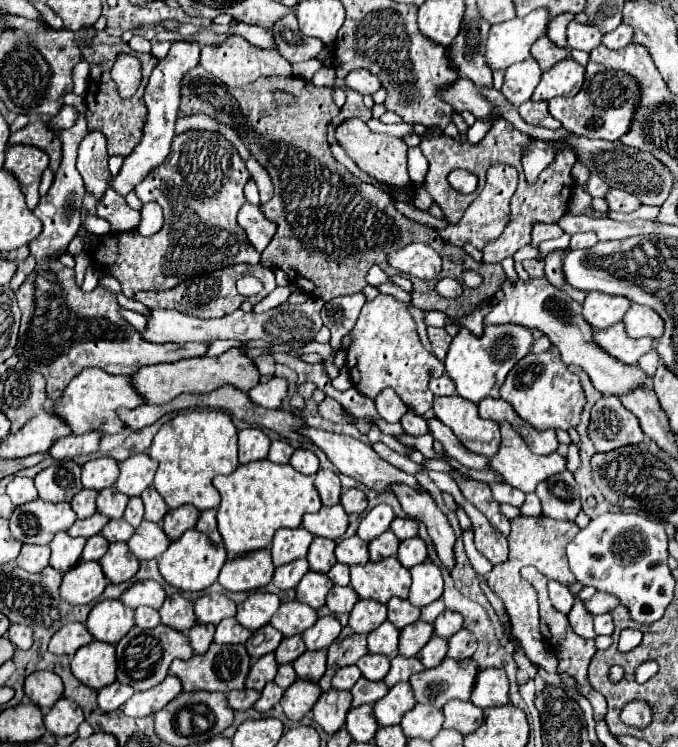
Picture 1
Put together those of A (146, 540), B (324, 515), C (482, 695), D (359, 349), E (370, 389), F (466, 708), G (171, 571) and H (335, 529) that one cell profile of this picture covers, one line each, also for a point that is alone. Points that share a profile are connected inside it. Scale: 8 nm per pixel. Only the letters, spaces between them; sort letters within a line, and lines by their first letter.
A
B H
C
D E
F
G

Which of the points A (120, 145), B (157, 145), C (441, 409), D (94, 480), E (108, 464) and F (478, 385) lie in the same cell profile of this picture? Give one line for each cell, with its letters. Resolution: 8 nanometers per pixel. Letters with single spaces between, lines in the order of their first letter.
A
B
C
D E
F

